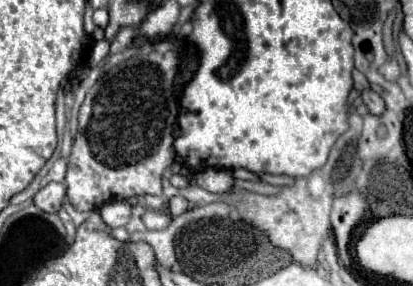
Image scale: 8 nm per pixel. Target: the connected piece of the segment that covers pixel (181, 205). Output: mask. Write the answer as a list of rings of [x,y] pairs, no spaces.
[[[173,197],[171,201],[169,201],[169,213],[171,213],[171,217],[177,217],[177,215],[181,215],[181,213],[185,213],[187,211],[187,207],[189,207],[189,203],[187,203],[187,199],[183,199],[183,197]]]

